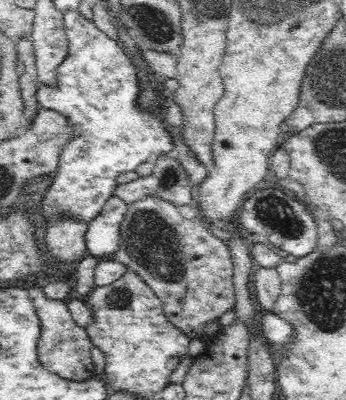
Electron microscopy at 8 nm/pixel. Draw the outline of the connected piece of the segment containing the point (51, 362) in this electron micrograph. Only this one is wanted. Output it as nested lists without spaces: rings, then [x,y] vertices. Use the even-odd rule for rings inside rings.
[[[34,283],[27,291],[40,320],[40,334],[37,342],[39,363],[46,370],[68,380],[86,382],[92,379],[95,374],[94,361],[89,351],[92,342],[87,332],[75,326],[74,321],[70,319],[65,301],[47,298],[42,291],[42,284],[39,283]]]

